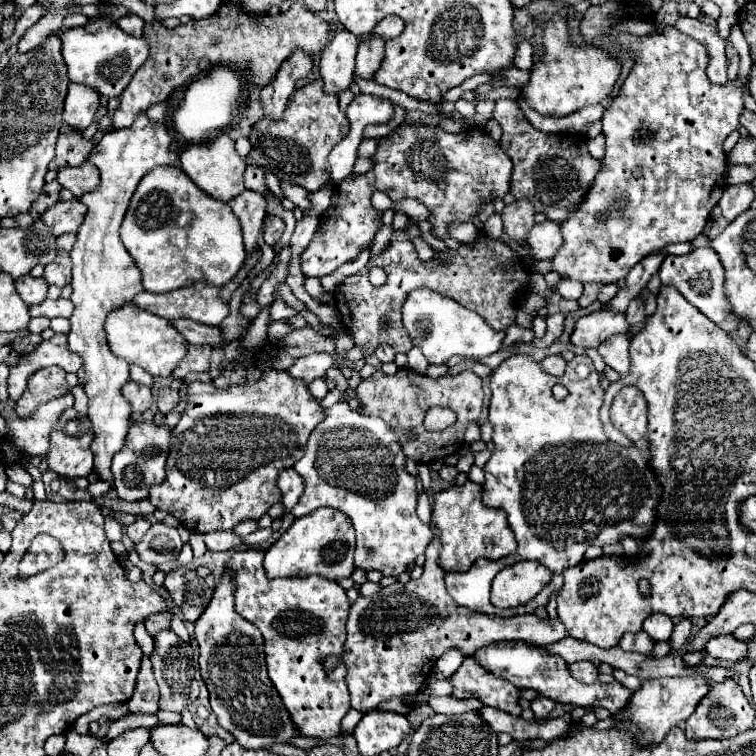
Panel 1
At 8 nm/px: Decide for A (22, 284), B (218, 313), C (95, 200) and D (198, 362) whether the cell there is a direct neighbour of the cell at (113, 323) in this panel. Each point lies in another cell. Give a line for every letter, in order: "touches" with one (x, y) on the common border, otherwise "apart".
A: apart
B: touches (149, 312)
C: touches (106, 336)
D: touches (180, 360)

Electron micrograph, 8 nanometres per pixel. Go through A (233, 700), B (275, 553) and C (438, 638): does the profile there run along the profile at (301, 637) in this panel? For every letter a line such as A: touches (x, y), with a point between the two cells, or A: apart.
A: touches (264, 651)
B: touches (294, 576)
C: touches (346, 664)

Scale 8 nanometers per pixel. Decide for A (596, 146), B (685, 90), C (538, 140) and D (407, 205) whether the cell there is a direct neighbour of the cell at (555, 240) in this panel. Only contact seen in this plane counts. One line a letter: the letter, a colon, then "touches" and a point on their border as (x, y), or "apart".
A: apart
B: touches (561, 243)
C: touches (554, 220)
D: apart

